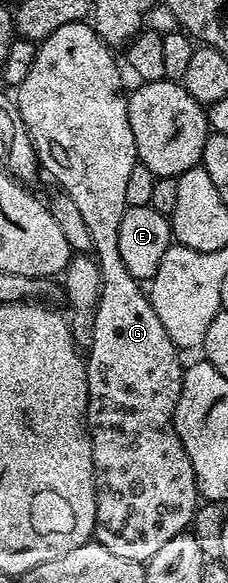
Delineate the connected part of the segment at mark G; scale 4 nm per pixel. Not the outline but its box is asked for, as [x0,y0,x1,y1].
[16,22,200,564]

